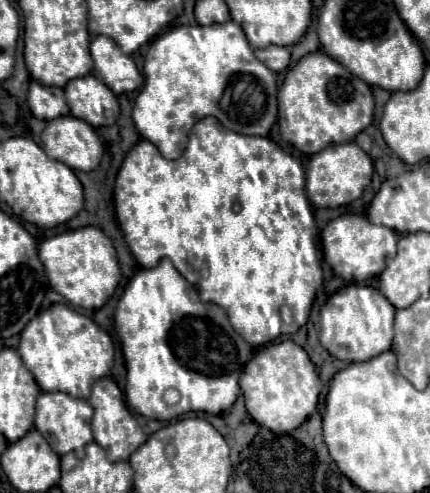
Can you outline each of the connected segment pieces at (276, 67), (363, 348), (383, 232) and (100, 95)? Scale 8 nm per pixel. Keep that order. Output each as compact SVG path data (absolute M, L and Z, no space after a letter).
M271 45L267 49L257 49L255 51L255 57L259 61L263 61L271 71L283 71L287 65L289 65L289 49L287 47L277 47L277 45Z
M347 285L333 293L321 307L321 345L341 361L369 361L391 349L395 307L381 291L367 285Z
M341 215L321 231L323 239L323 257L331 265L333 273L347 281L365 281L377 277L385 269L385 257L393 257L397 249L397 233L383 227L371 225L363 215Z
M87 75L65 85L67 105L73 117L87 121L91 127L109 127L119 117L119 103L111 89L97 77Z

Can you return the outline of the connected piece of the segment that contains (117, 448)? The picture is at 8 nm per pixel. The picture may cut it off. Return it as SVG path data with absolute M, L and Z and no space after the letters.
M103 377L93 385L93 393L89 397L89 403L93 407L93 421L91 421L91 429L93 429L93 439L95 443L99 443L105 451L107 457L111 461L125 461L131 457L131 453L143 445L143 441L147 441L147 435L143 433L143 429L139 427L139 423L135 421L135 417L131 415L131 411L125 405L123 393L119 391L117 383L111 377Z

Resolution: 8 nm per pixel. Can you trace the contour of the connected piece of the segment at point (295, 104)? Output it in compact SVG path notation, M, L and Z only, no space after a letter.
M315 51L305 55L285 77L283 87L279 89L279 129L281 137L299 149L305 155L315 155L331 143L347 143L353 141L357 133L369 127L373 121L373 93L371 87L359 77L351 75L343 65L325 55L323 51Z

